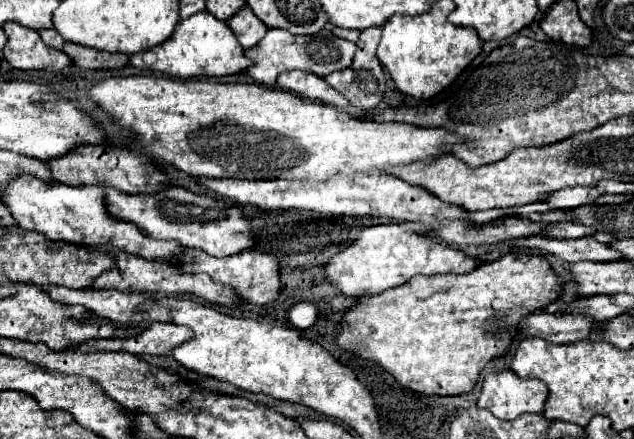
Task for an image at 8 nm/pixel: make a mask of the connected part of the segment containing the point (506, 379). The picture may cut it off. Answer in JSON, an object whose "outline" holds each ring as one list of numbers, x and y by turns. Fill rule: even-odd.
{"outline":[[501,371,483,381,477,405,489,409,497,419,515,419,523,413,543,415,547,397,549,389,543,381,521,379,513,371]]}

